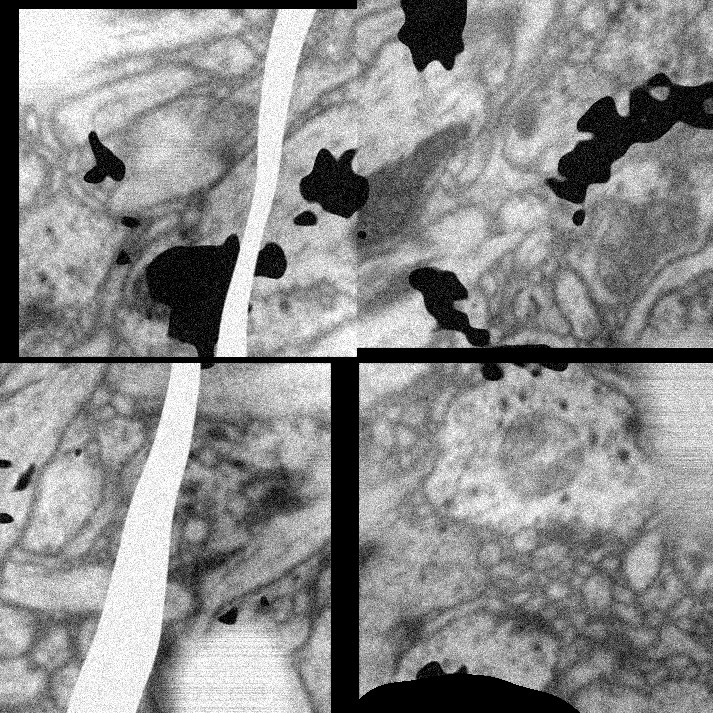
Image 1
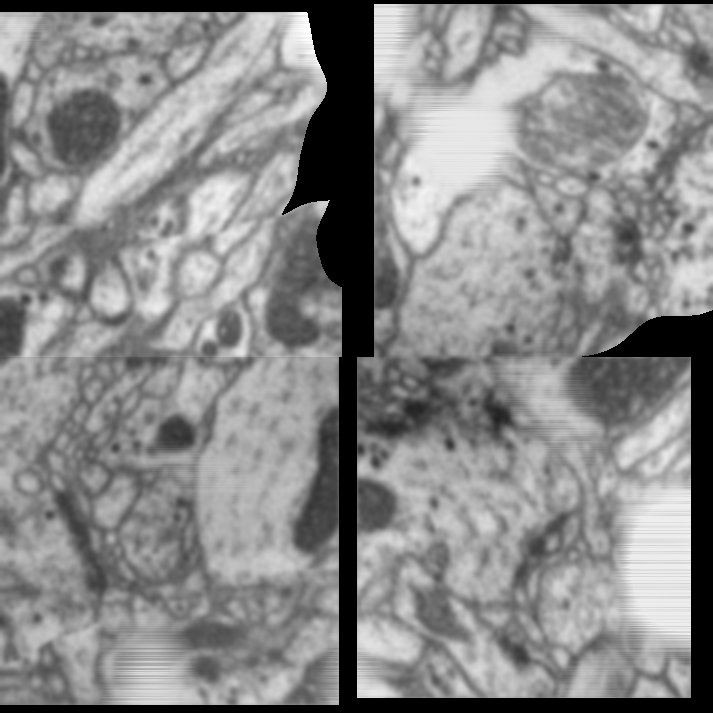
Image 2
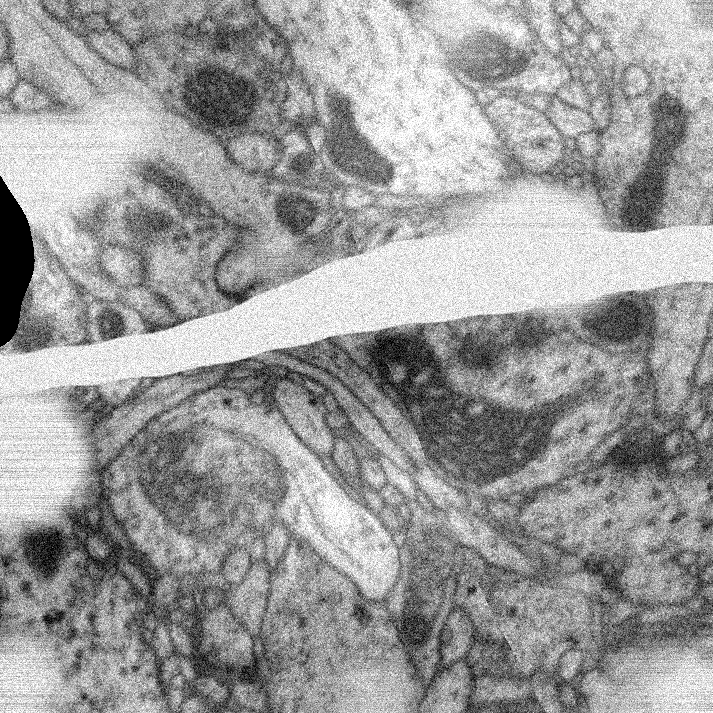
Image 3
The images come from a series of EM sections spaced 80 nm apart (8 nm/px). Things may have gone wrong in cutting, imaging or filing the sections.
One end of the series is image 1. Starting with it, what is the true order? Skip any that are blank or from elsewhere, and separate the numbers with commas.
1, 3, 2

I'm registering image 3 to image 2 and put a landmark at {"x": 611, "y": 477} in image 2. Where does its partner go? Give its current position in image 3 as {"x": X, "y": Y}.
{"x": 482, "y": 520}

